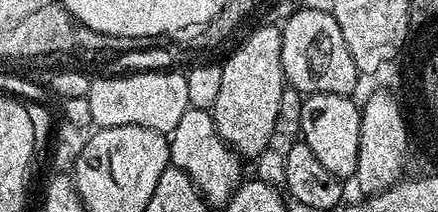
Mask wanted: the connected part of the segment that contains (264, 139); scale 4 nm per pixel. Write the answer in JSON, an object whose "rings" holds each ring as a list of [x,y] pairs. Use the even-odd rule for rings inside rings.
{"rings":[[[271,25],[255,29],[239,45],[239,50],[228,61],[222,62],[221,91],[217,103],[210,109],[217,135],[240,158],[256,159],[272,148],[271,137],[276,136],[277,106],[285,87],[281,67],[281,32]]]}

